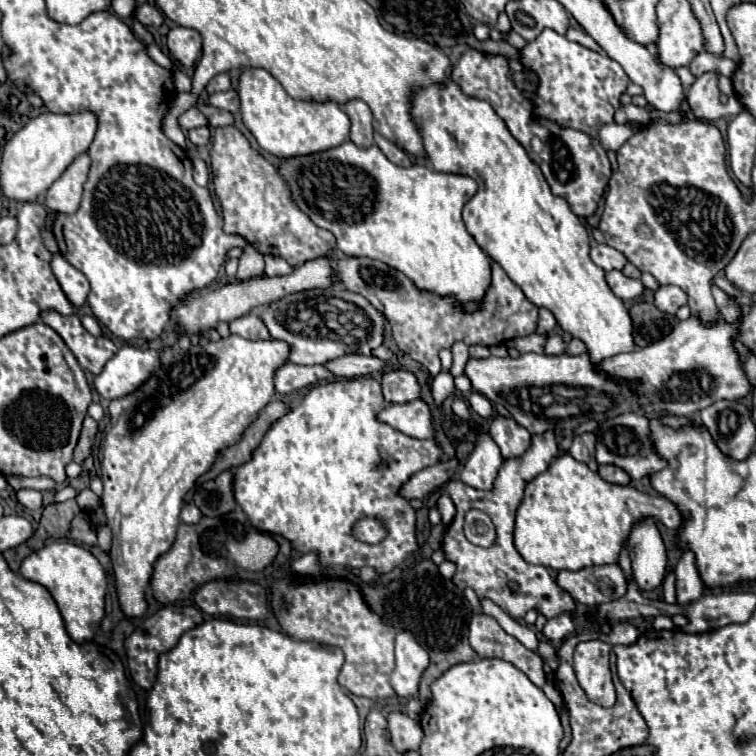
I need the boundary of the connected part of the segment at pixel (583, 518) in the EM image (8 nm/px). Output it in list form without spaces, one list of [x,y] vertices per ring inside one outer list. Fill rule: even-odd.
[[[569,452],[557,456],[551,466],[533,478],[517,508],[515,548],[531,562],[553,570],[579,570],[593,564],[617,562],[619,550],[631,532],[631,522],[639,514],[651,514],[665,526],[679,530],[687,516],[681,514],[675,502],[665,496],[647,496],[633,486],[605,482],[585,462],[571,458]]]

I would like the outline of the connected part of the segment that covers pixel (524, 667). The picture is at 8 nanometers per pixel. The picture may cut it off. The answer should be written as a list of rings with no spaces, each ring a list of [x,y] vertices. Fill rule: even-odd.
[[[473,616],[469,624],[469,642],[479,658],[499,658],[519,668],[535,686],[545,684],[543,658],[527,650],[517,638],[509,636],[491,616]]]

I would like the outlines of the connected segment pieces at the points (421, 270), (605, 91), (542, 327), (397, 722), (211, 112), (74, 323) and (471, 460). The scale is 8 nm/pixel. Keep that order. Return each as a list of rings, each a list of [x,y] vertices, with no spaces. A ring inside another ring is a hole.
[[[351,140],[323,152],[281,158],[277,172],[289,186],[291,200],[297,204],[297,208],[305,212],[319,228],[333,232],[337,238],[337,248],[343,254],[381,260],[387,266],[407,274],[421,290],[451,294],[465,304],[465,310],[477,308],[477,302],[483,298],[491,282],[491,268],[489,256],[477,246],[461,218],[465,202],[471,200],[479,188],[473,178],[463,174],[435,172],[425,164],[403,168],[389,162],[375,144],[369,148],[359,148]]]
[[[549,28],[519,50],[519,62],[539,80],[531,98],[533,120],[547,118],[561,128],[585,132],[595,140],[599,138],[599,128],[613,122],[613,114],[621,106],[619,98],[629,86],[629,78],[619,62],[571,42]]]
[[[539,308],[539,328],[537,328],[537,332],[539,334],[547,334],[547,332],[551,332],[553,328],[555,328],[555,316],[551,314],[551,310],[547,310],[547,308]]]
[[[391,710],[387,714],[387,728],[391,734],[391,742],[397,748],[397,752],[407,752],[407,750],[417,750],[423,738],[423,730],[419,722],[409,718],[401,710]]]
[[[197,106],[199,110],[203,110],[203,114],[207,114],[209,118],[209,124],[213,128],[219,128],[219,126],[233,126],[233,114],[227,112],[227,110],[221,110],[221,108],[213,108],[213,106]]]
[[[43,312],[41,322],[49,324],[75,354],[81,368],[99,374],[109,358],[117,354],[117,346],[105,336],[91,336],[83,326],[77,314],[61,316],[57,312]]]
[[[477,430],[475,432],[475,448],[469,454],[465,468],[461,472],[461,482],[467,486],[475,486],[479,490],[491,490],[495,474],[503,464],[503,456],[491,434]]]

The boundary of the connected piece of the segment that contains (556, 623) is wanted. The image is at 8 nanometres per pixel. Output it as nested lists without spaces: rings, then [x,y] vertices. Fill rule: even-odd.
[[[561,614],[557,618],[547,620],[547,624],[543,628],[545,638],[551,640],[551,642],[559,642],[559,640],[563,640],[565,636],[569,636],[573,632],[575,632],[575,624],[573,624],[573,618],[569,614]]]

